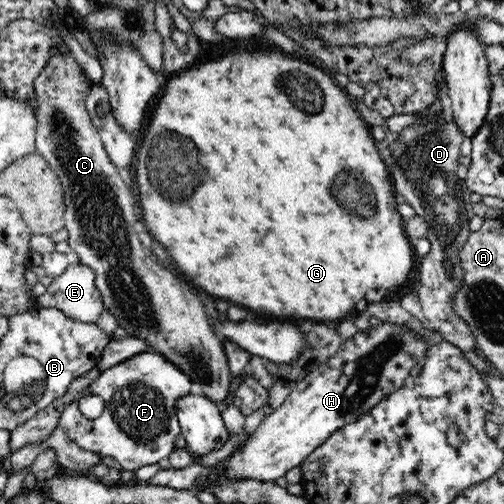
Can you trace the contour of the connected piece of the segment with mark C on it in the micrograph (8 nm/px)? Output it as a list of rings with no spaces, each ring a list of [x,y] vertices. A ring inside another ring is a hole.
[[[57,48],[52,50],[54,51],[52,58],[34,80],[34,93],[38,99],[35,142],[37,153],[46,160],[46,163],[49,163],[63,187],[66,206],[65,228],[69,233],[67,242],[77,253],[78,262],[86,263],[88,267],[94,269],[97,288],[102,296],[102,305],[116,317],[116,321],[124,328],[127,335],[144,339],[148,343],[148,350],[160,353],[176,367],[182,369],[182,372],[190,377],[190,387],[194,394],[206,396],[223,406],[230,397],[235,382],[228,366],[224,347],[218,340],[218,336],[214,334],[208,322],[208,314],[204,312],[204,306],[198,300],[198,296],[186,284],[182,284],[172,272],[152,262],[154,258],[146,256],[146,250],[134,231],[134,222],[137,217],[134,212],[135,200],[132,198],[130,183],[110,161],[97,126],[92,124],[87,111],[85,100],[90,83],[86,73],[69,50],[68,52],[61,52],[61,48],[56,50]]]

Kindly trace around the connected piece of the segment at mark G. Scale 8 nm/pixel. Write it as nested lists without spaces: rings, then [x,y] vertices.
[[[240,50],[214,62],[200,66],[194,64],[192,68],[172,76],[163,86],[166,88],[162,98],[159,97],[156,102],[158,108],[149,114],[144,132],[137,141],[136,182],[146,229],[154,240],[164,244],[166,250],[176,256],[174,262],[178,270],[188,272],[188,278],[194,284],[218,298],[232,300],[260,314],[268,314],[267,318],[294,322],[298,322],[298,318],[312,318],[331,325],[337,325],[339,321],[349,318],[350,312],[356,312],[356,302],[364,300],[367,291],[384,288],[393,292],[408,284],[416,264],[414,252],[410,251],[414,244],[404,231],[405,222],[397,210],[397,194],[389,169],[380,158],[377,142],[370,133],[370,124],[357,111],[346,89],[336,83],[325,67],[296,54]]]

